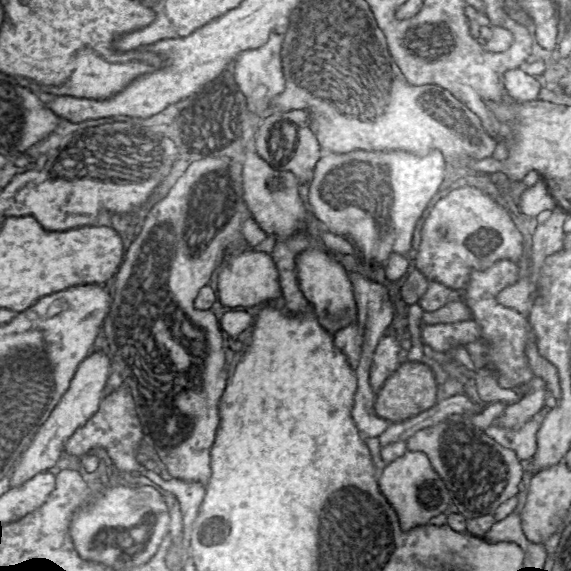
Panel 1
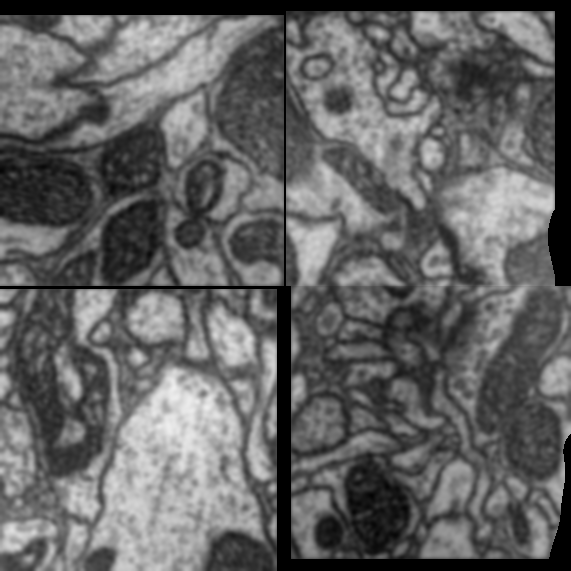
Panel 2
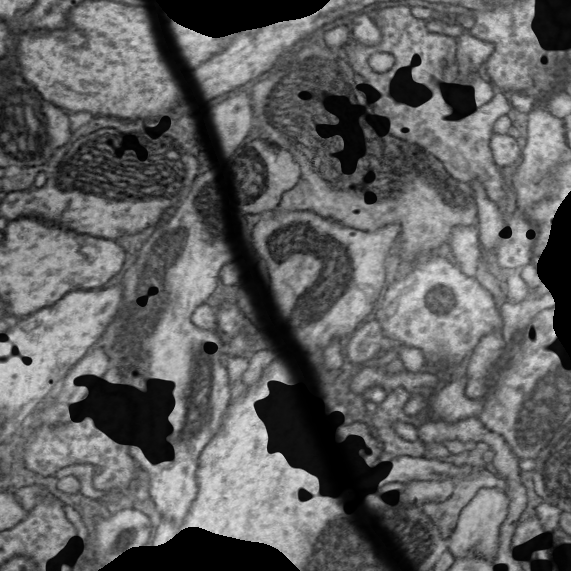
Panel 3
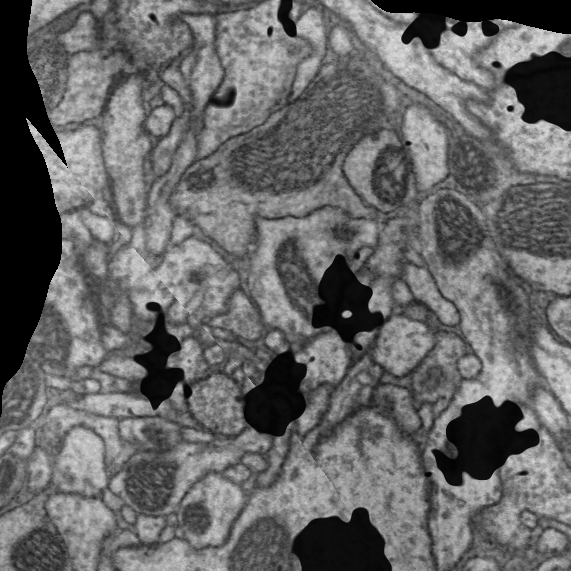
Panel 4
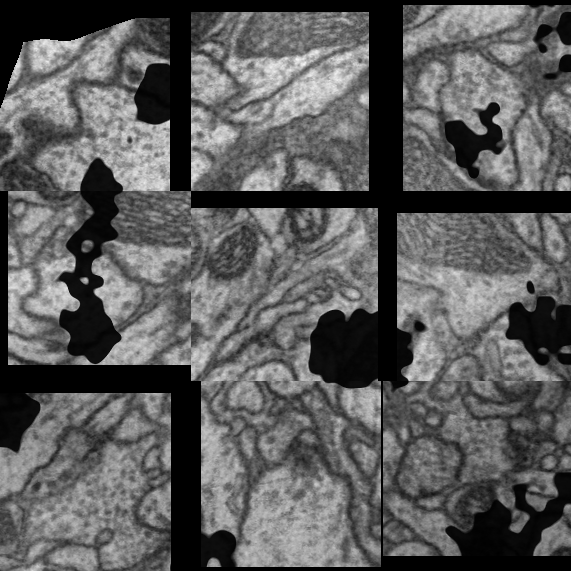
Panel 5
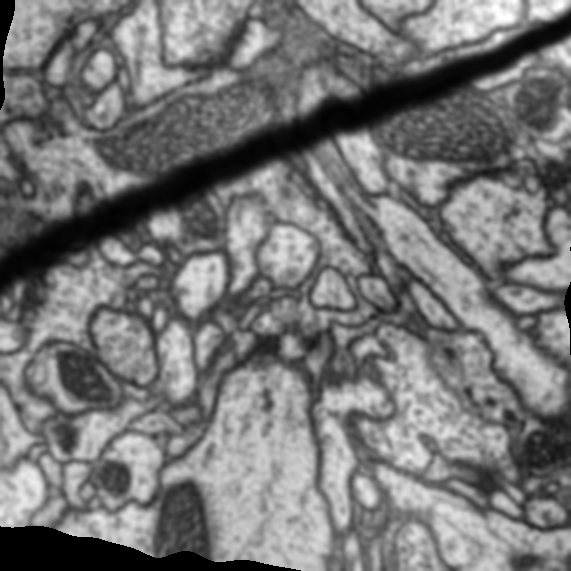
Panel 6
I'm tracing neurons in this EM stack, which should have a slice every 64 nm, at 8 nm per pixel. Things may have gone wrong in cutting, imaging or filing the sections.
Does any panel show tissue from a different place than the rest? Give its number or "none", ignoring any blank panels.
none

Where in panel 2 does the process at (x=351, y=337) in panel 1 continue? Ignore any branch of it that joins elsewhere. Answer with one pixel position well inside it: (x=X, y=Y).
(x=244, y=388)

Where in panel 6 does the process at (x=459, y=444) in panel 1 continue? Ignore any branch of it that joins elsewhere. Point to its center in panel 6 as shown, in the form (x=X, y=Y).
(x=82, y=439)

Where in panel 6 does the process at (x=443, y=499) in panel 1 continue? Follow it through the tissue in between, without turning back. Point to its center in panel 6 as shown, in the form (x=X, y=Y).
(x=129, y=469)

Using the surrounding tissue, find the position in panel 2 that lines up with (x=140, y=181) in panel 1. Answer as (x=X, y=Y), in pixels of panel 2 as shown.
(x=55, y=220)

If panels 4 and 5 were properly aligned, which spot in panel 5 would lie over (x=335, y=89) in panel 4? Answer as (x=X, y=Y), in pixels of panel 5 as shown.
(x=362, y=137)

